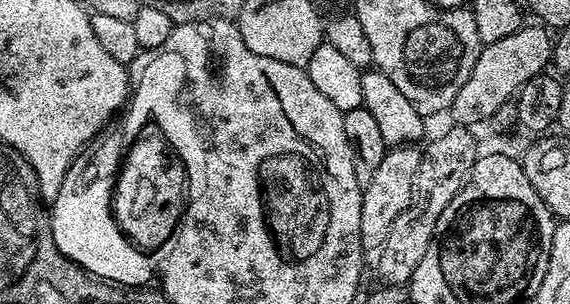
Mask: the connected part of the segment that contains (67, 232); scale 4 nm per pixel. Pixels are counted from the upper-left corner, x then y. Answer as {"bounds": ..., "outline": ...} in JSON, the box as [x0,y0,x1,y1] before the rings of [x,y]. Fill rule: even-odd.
{"bounds":[50,170,147,286],"outline":[[[78,170],[71,171],[67,179],[70,184],[66,184],[66,196],[53,201],[58,206],[58,216],[50,212],[52,234],[58,232],[58,249],[73,264],[80,265],[85,272],[103,282],[113,282],[118,286],[143,285],[147,281],[143,259],[137,258],[136,249],[128,246],[114,228],[113,220],[106,216],[106,200],[102,200],[102,196],[94,196],[94,188],[102,188],[102,184],[94,184],[94,176],[90,176],[90,172],[86,172],[86,180],[78,180]],[[74,216],[106,216],[106,220],[90,220],[90,228],[86,228],[86,220],[78,224]]]}

